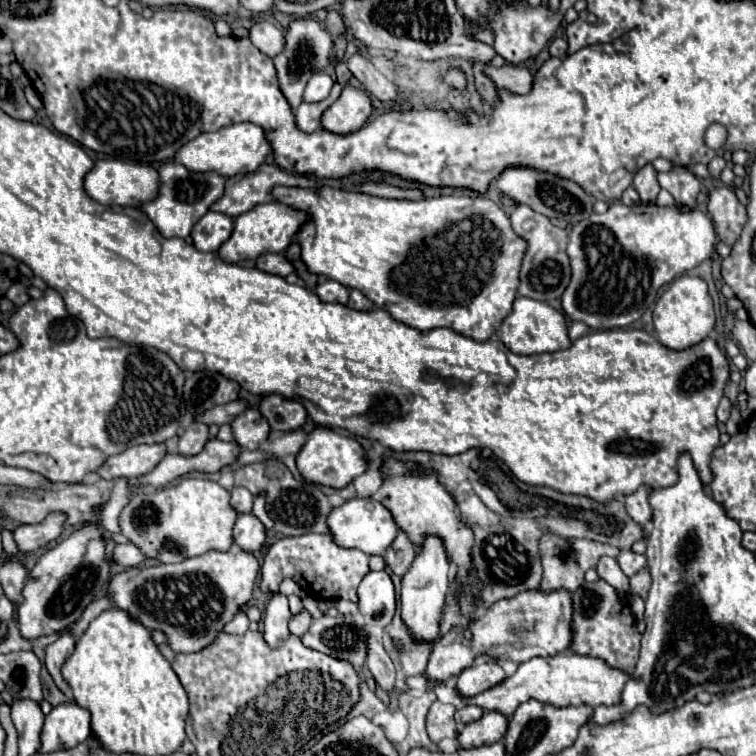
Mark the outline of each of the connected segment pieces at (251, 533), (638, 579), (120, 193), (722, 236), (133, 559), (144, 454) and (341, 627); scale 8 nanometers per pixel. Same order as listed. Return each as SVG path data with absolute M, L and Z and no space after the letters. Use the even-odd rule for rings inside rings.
M246 512L246 514L240 514L234 524L234 542L242 550L256 552L264 544L264 538L266 538L264 532L266 532L264 524L252 512Z
M642 568L634 576L630 576L630 592L632 594L638 594L640 598L646 598L648 596L650 584L652 584L652 576L650 576L648 568Z
M98 160L96 166L86 174L84 188L90 198L100 204L118 204L140 208L142 204L154 200L160 192L160 176L152 166L144 164L128 164L120 160Z
M718 186L708 196L708 212L716 226L718 240L732 246L746 222L746 208L738 202L736 194L728 186Z
M118 544L112 552L112 558L114 558L114 562L118 562L122 566L138 566L148 556L134 544Z
M154 444L154 446L134 446L128 448L116 456L110 456L100 468L98 474L104 480L114 480L114 478L136 478L146 472L150 472L166 454L164 444Z
M324 614L312 620L306 634L302 634L302 644L318 652L350 660L354 668L362 666L366 660L366 630L344 622L342 616Z

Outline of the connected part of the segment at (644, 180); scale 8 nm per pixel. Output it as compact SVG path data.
M646 164L644 168L640 168L634 174L632 186L640 194L642 202L654 202L656 196L658 196L658 192L660 192L660 186L658 186L658 180L656 180L656 170L650 164Z

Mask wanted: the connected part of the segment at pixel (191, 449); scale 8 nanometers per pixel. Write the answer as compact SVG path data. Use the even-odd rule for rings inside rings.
M192 422L186 432L180 436L180 442L178 442L178 450L182 456L192 456L192 454L198 454L202 452L204 444L208 442L208 426L202 424L202 422Z

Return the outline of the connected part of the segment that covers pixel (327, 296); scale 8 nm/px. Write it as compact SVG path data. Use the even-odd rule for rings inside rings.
M330 278L320 280L316 292L318 292L320 300L324 300L324 302L340 302L340 304L346 304L348 298L350 298L350 290L344 284L340 284L336 280L330 280Z

